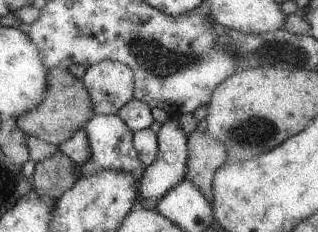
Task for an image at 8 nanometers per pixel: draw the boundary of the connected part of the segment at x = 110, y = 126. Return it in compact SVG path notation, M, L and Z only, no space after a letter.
M95 114L85 124L84 130L91 155L85 161L85 165L77 165L77 176L79 178L99 173L99 171L115 169L115 171L125 171L127 175L131 175L131 177L135 177L137 180L141 179L146 167L137 157L137 151L135 151L132 142L133 132L121 117L117 114Z

